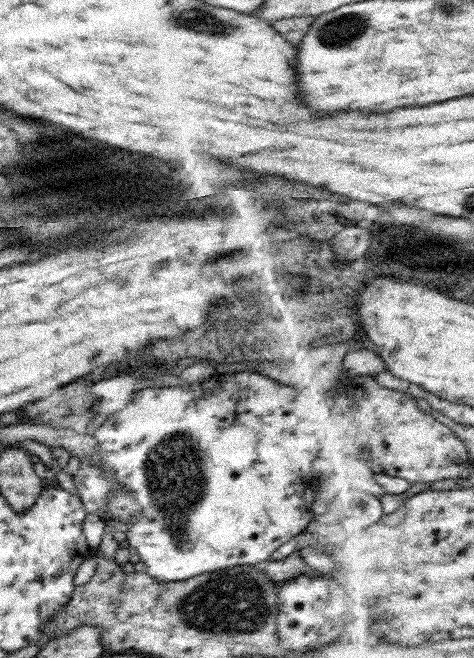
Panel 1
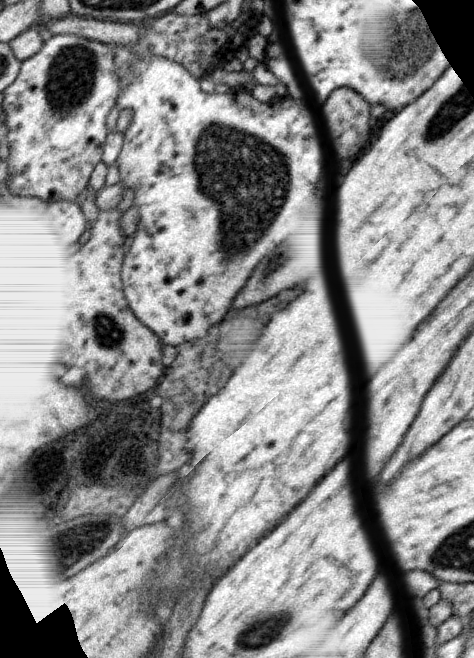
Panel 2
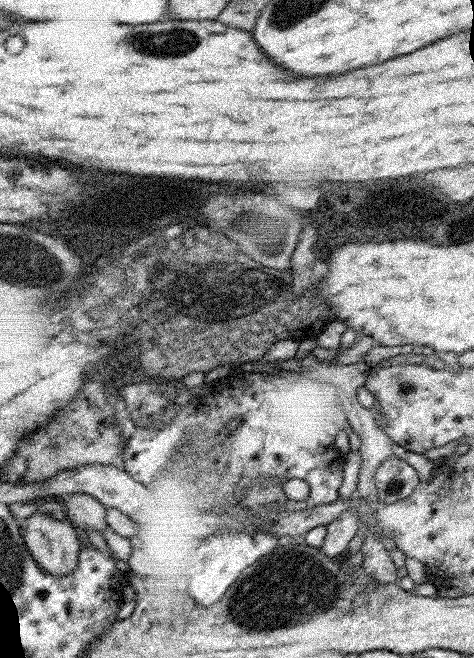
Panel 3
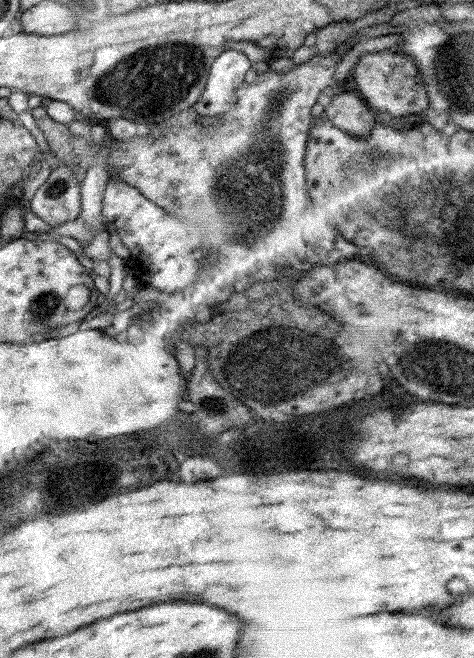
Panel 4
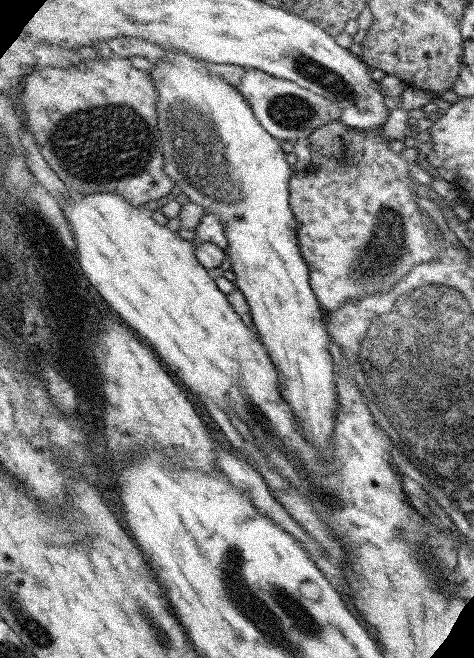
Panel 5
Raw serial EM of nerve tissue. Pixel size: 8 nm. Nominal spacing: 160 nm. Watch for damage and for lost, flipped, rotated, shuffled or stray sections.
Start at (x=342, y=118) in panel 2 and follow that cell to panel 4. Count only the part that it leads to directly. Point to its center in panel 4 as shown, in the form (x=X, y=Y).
(x=390, y=82)

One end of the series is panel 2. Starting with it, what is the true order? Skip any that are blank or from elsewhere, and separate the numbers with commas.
2, 1, 3, 4, 5

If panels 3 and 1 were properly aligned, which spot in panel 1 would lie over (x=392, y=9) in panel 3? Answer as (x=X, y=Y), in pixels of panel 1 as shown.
(x=451, y=53)

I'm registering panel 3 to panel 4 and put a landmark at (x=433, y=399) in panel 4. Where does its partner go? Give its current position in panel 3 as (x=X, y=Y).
(x=56, y=236)

